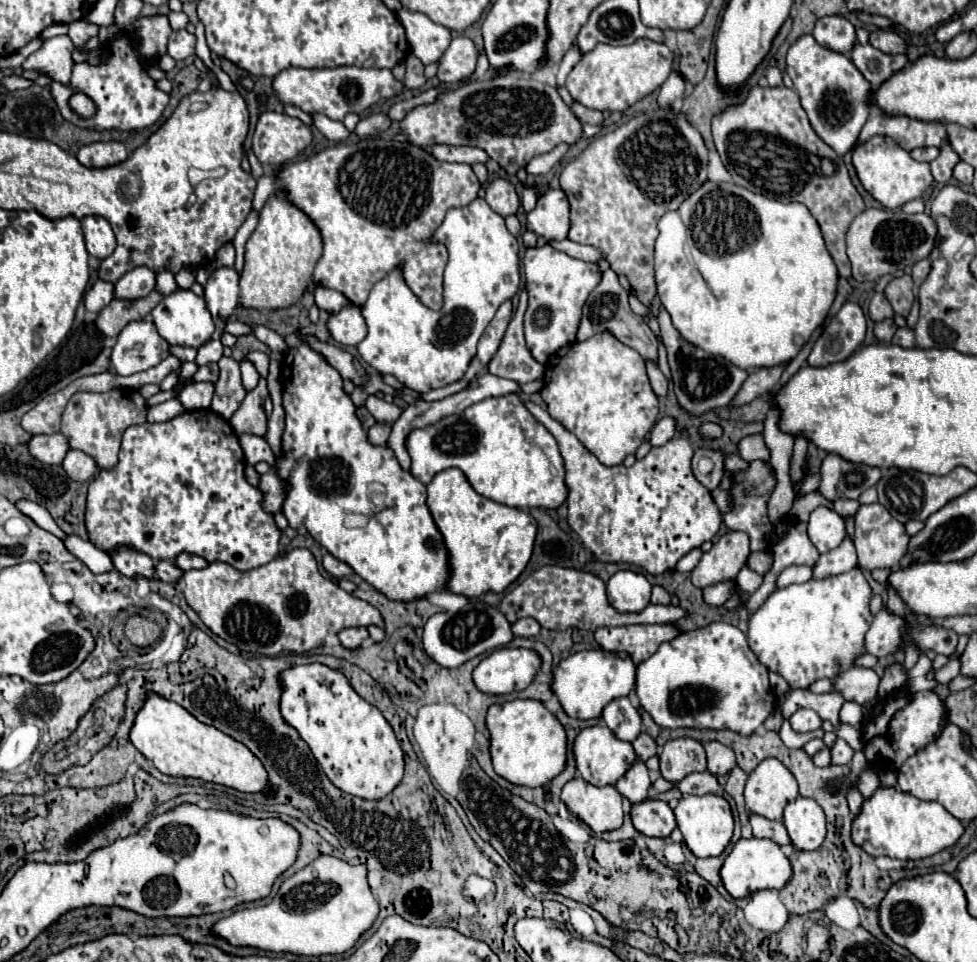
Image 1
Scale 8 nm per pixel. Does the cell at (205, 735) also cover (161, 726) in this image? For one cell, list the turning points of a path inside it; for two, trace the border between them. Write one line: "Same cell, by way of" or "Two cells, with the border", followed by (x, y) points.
Same cell, by way of (168, 728)

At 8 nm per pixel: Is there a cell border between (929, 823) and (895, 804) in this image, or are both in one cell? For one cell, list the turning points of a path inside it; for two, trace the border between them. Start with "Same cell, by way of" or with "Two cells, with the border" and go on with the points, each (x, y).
Same cell, by way of (909, 818)

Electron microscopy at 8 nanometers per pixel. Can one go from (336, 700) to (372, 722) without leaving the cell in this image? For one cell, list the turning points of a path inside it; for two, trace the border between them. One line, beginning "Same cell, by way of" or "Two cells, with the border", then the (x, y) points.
Same cell, by way of (336, 720), (356, 732)

